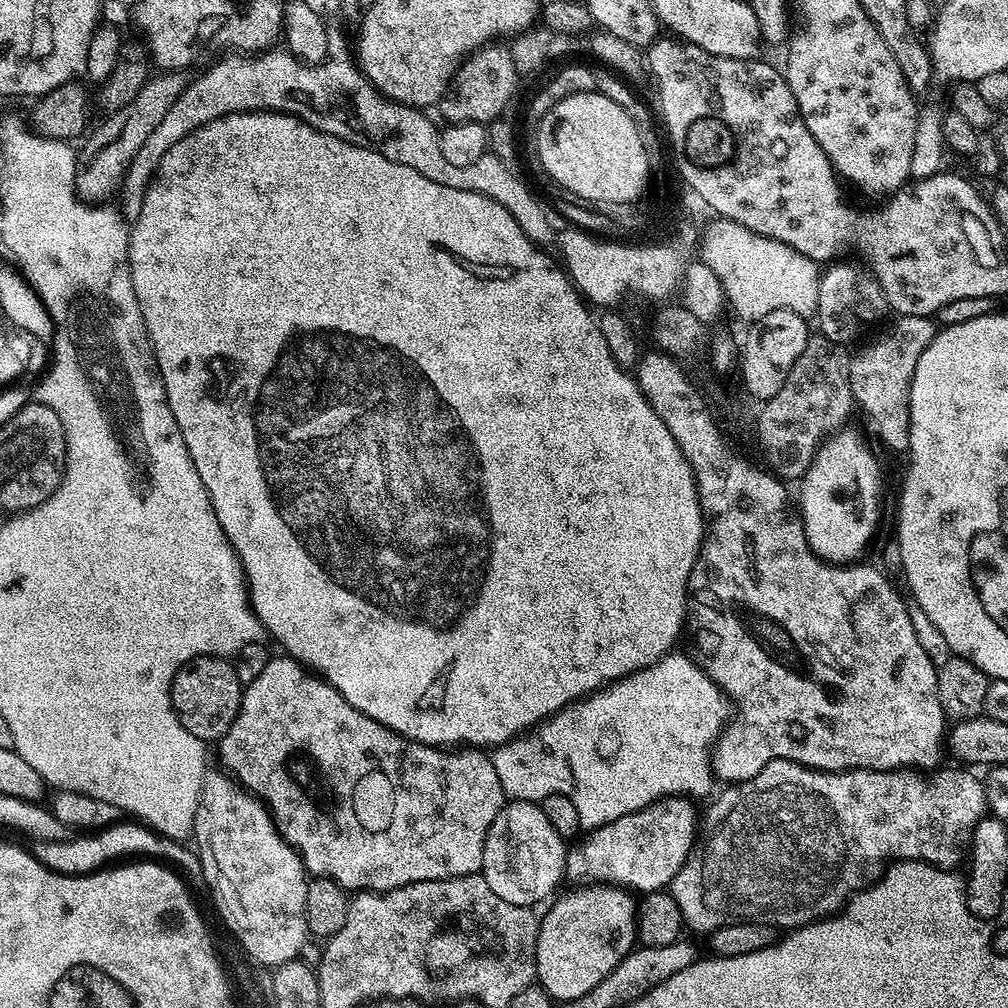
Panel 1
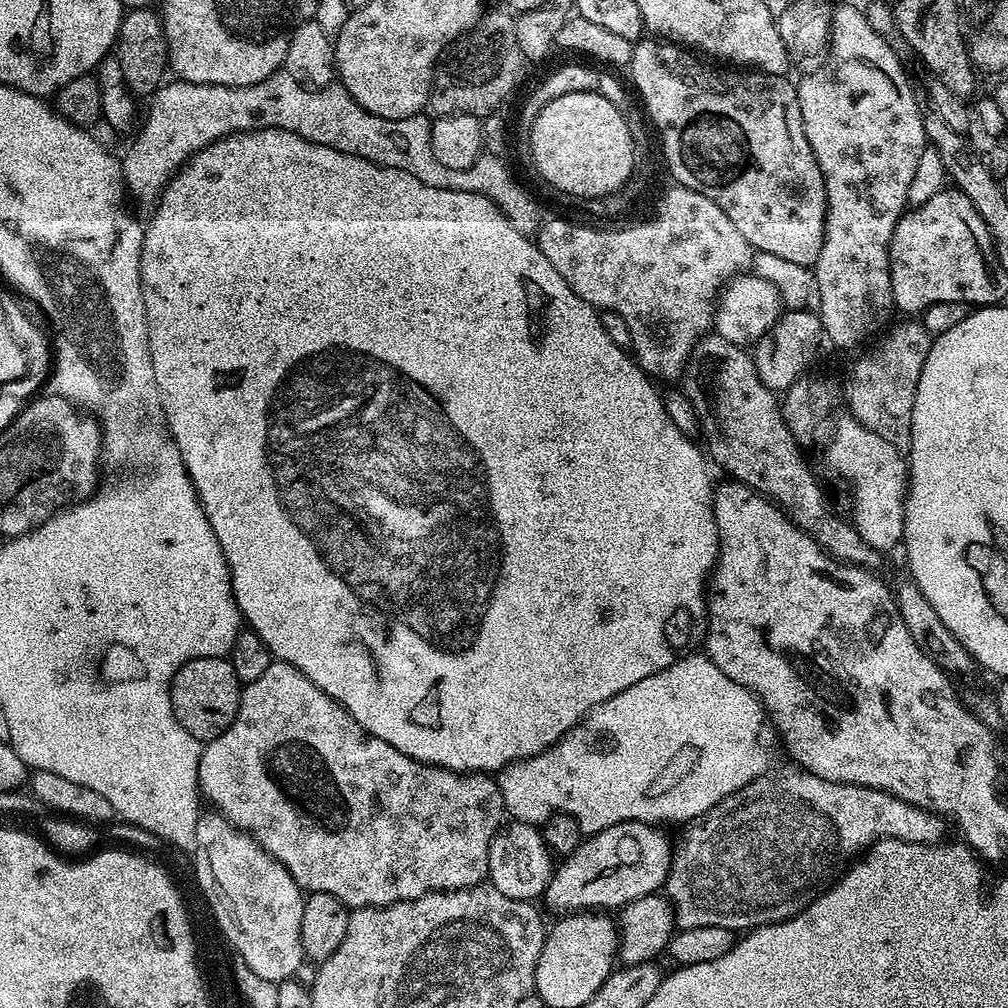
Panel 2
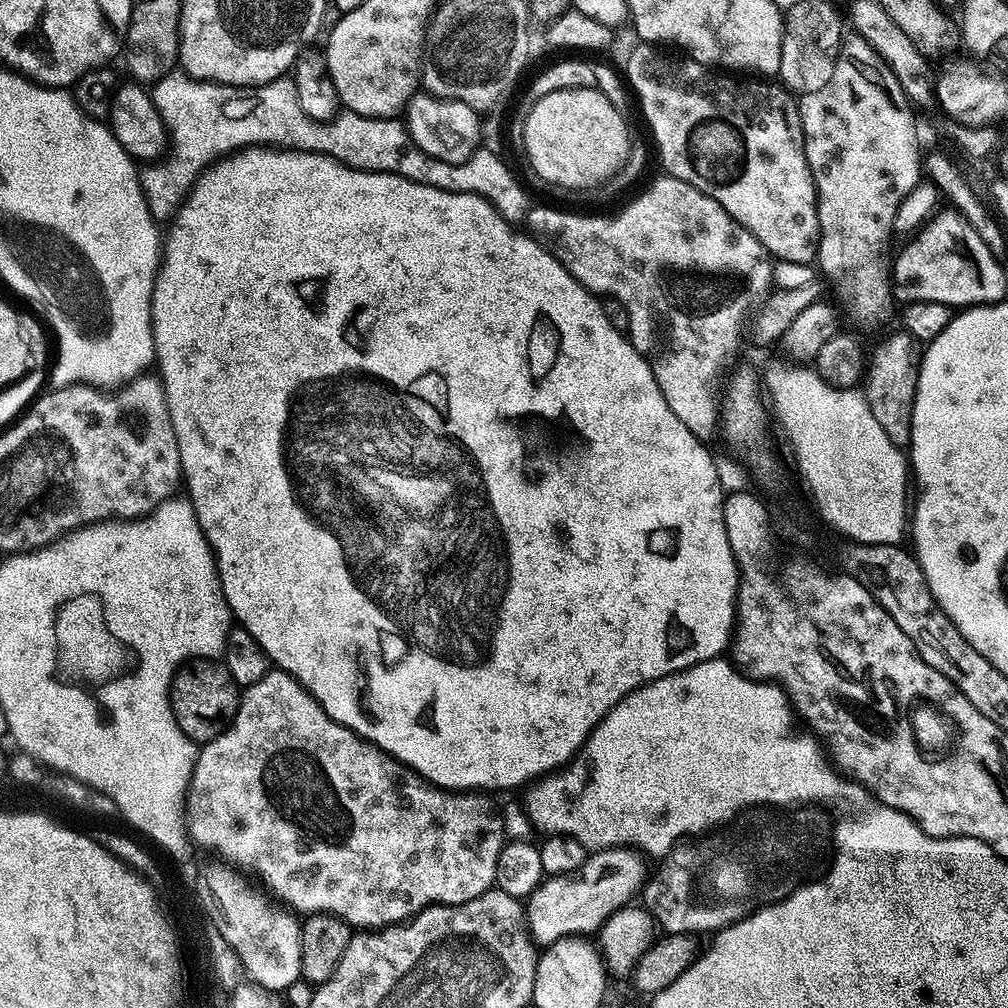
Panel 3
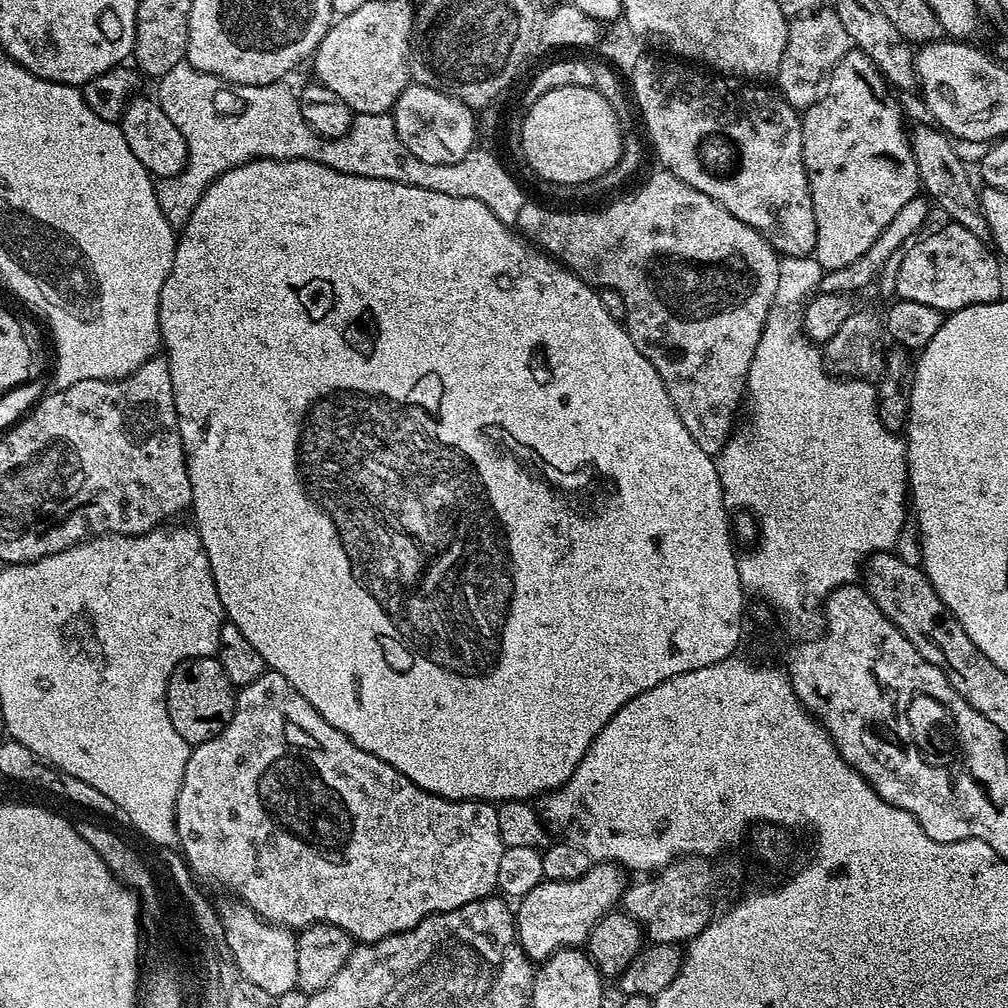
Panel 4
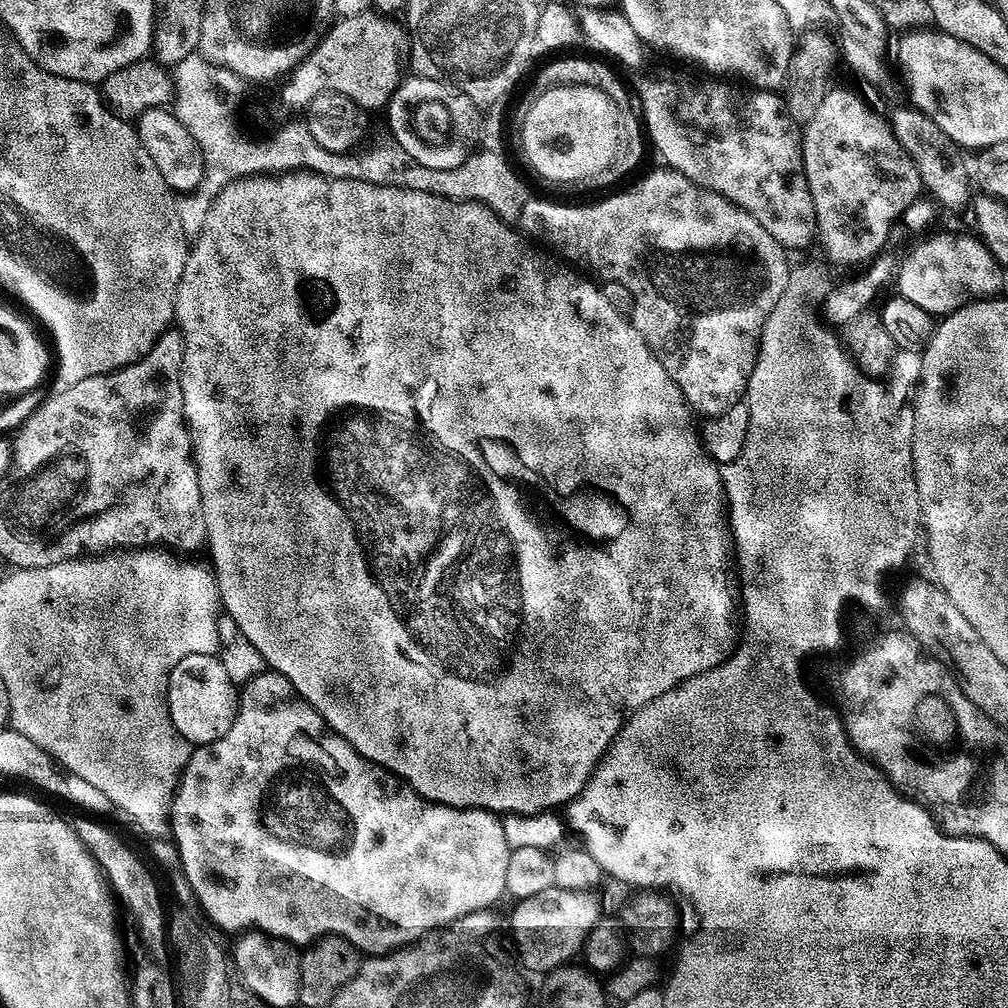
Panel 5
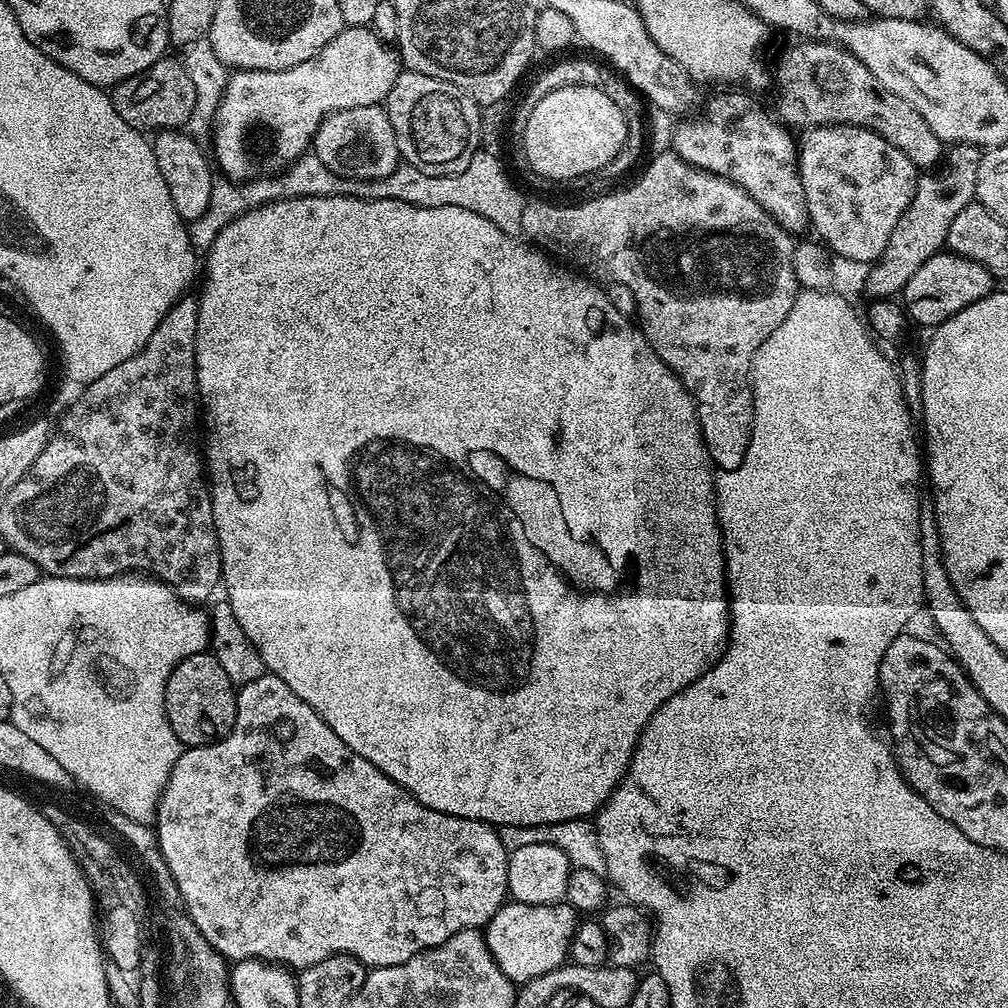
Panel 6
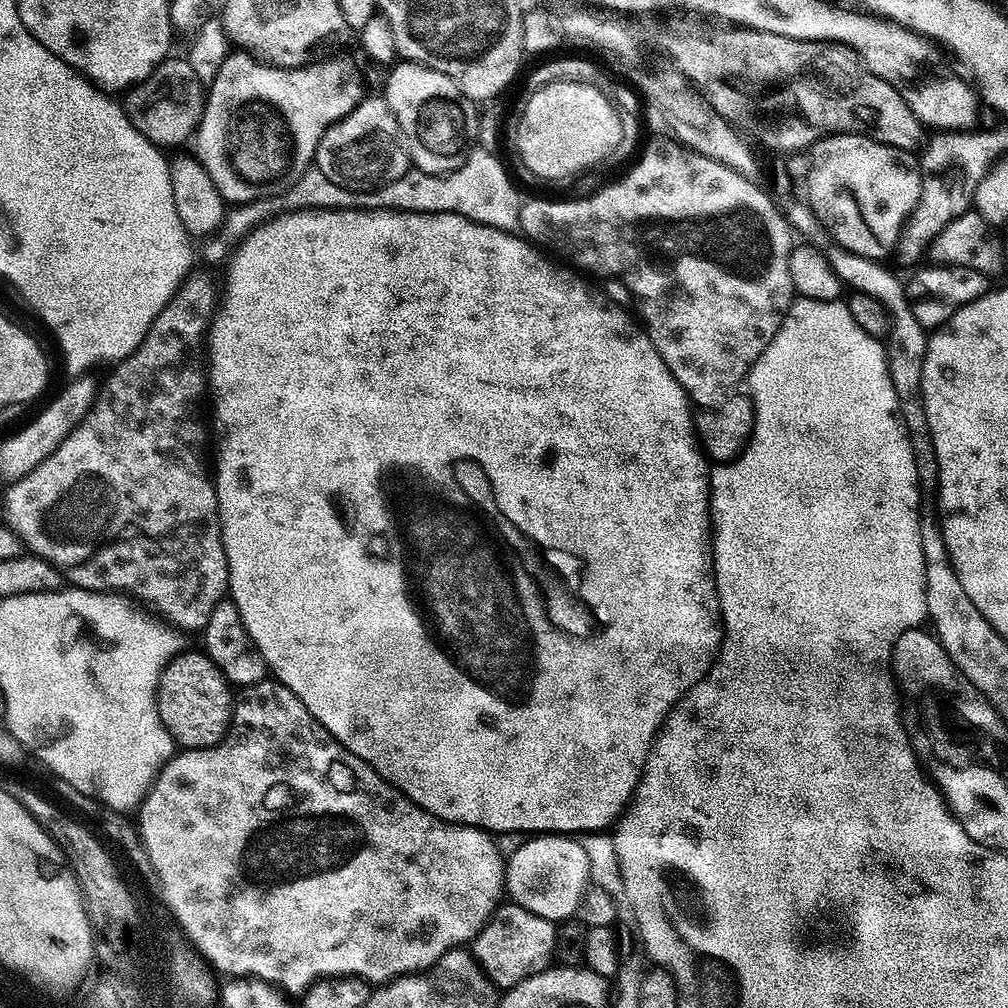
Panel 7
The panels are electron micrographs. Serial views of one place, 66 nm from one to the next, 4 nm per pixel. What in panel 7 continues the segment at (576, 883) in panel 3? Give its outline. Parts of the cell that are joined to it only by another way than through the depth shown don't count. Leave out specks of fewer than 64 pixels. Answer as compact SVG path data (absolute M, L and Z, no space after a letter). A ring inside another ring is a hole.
M508 902L497 907L484 929L476 935L474 955L497 989L507 990L550 967L556 944L558 946L558 928L553 921Z

